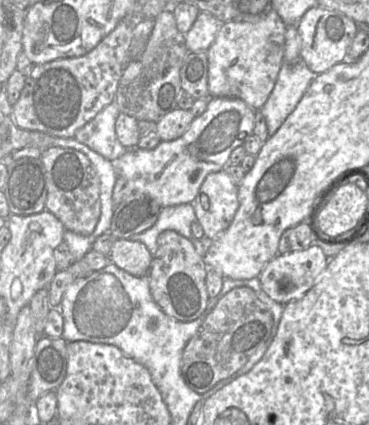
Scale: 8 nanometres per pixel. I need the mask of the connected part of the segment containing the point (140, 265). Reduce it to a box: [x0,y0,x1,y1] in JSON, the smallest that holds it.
[108,239,152,277]

